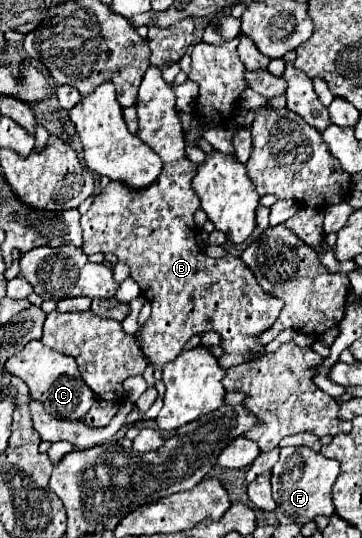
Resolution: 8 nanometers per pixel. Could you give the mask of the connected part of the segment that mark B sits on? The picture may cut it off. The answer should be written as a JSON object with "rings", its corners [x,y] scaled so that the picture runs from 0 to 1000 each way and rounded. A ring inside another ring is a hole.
{"rings":[[[412,125],[395,154],[384,162],[384,184],[378,184],[378,210],[384,210],[384,243],[378,251],[450,296],[450,318],[439,333],[390,355],[356,351],[351,344],[329,336],[307,336],[290,351],[279,351],[273,362],[262,362],[257,381],[246,392],[224,403],[229,422],[229,467],[235,474],[251,470],[318,470],[334,489],[351,489],[362,496],[362,519],[373,519],[390,533],[390,548],[417,563],[423,582],[412,597],[395,608],[390,623],[390,645],[401,664],[434,678],[450,682],[456,675],[478,671],[500,652],[506,641],[555,615],[594,615],[610,623],[610,645],[616,660],[605,664],[605,682],[633,686],[682,671],[699,671],[732,656],[732,641],[715,638],[715,619],[749,612],[760,593],[771,589],[782,574],[782,559],[738,548],[721,530],[710,526],[693,500],[644,474],[622,474],[610,481],[588,481],[566,474],[561,459],[544,455],[544,433],[550,426],[533,414],[533,400],[550,388],[555,374],[544,359],[528,351],[528,336],[539,329],[539,303],[517,296],[511,284],[511,243],[500,232],[500,221],[483,203],[483,177],[467,154],[450,151],[445,128]]]}

